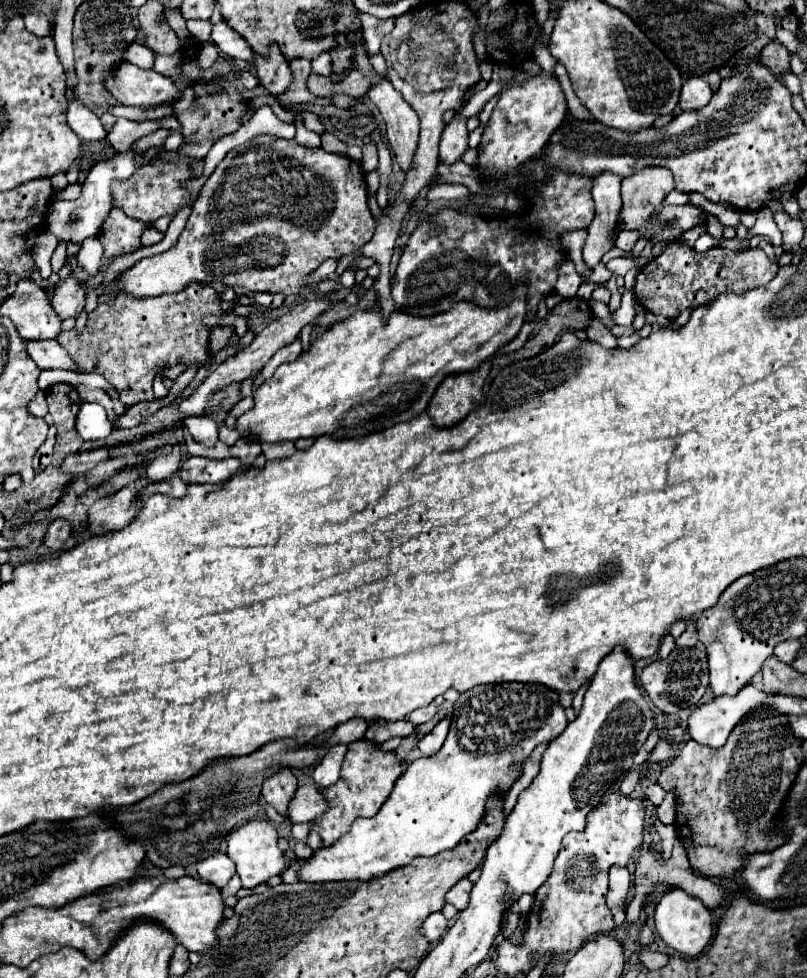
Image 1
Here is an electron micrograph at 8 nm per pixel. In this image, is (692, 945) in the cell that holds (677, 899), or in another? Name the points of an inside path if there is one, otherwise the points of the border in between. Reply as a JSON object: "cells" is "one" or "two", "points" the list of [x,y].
{"cells":"one","points":[[682,925]]}

